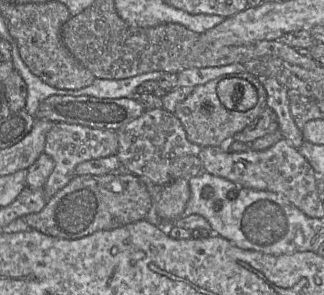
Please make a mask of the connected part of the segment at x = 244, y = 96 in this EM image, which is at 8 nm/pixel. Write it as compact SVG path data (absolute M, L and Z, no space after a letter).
M223 79L218 83L216 91L221 103L229 110L245 112L258 102L256 88L244 79Z

